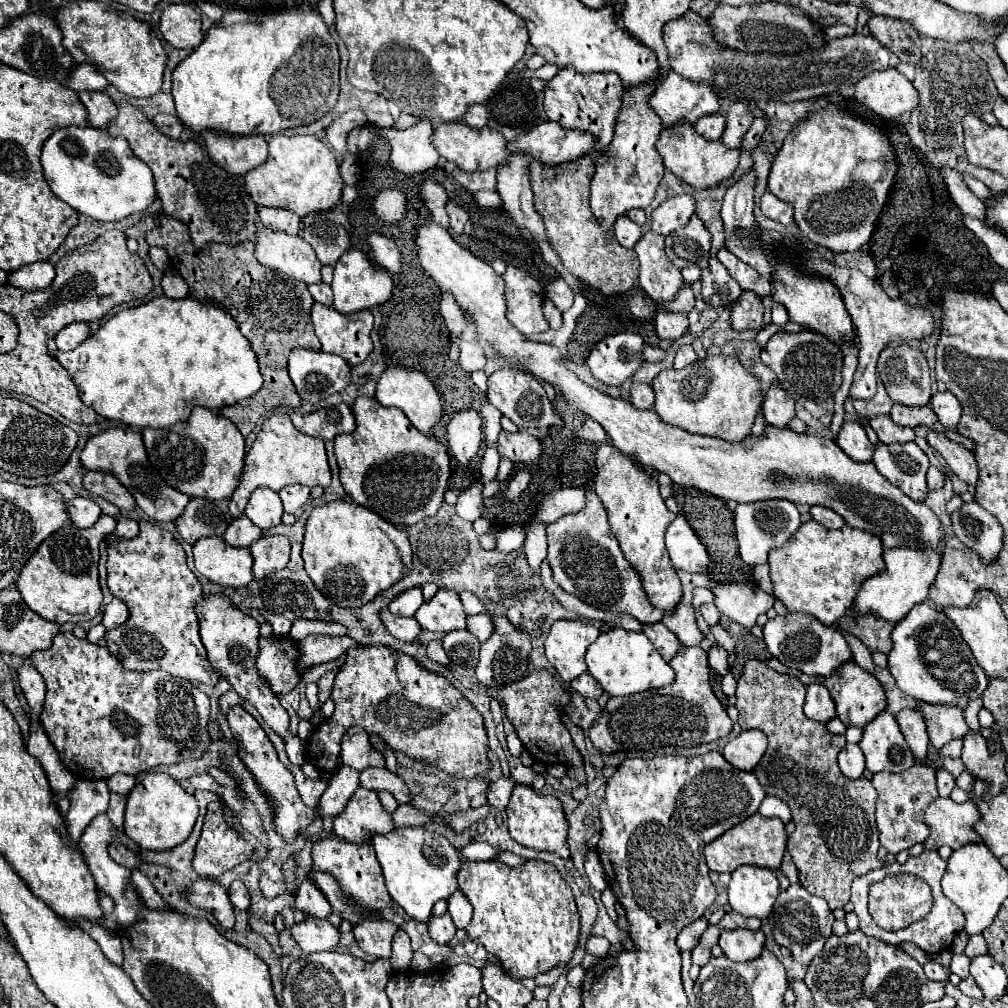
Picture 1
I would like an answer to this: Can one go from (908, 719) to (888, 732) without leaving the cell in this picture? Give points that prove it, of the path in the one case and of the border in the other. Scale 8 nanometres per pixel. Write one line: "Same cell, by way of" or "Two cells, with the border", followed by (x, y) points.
Two cells, with the border (896, 718), (912, 754), (920, 762)

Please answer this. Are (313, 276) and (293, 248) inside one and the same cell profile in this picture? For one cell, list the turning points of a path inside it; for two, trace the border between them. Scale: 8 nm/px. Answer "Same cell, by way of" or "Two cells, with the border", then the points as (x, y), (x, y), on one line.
Same cell, by way of (301, 262)

